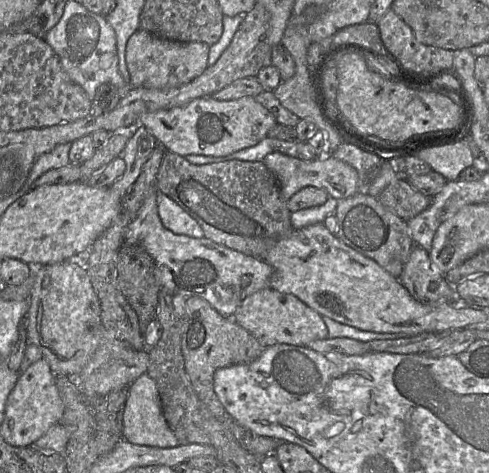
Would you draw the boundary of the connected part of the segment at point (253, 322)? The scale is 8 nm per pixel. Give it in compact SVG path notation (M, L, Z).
M272 287L264 288L248 296L231 318L265 347L279 343L308 346L312 341L328 337L327 327L318 312L295 295L281 293Z

